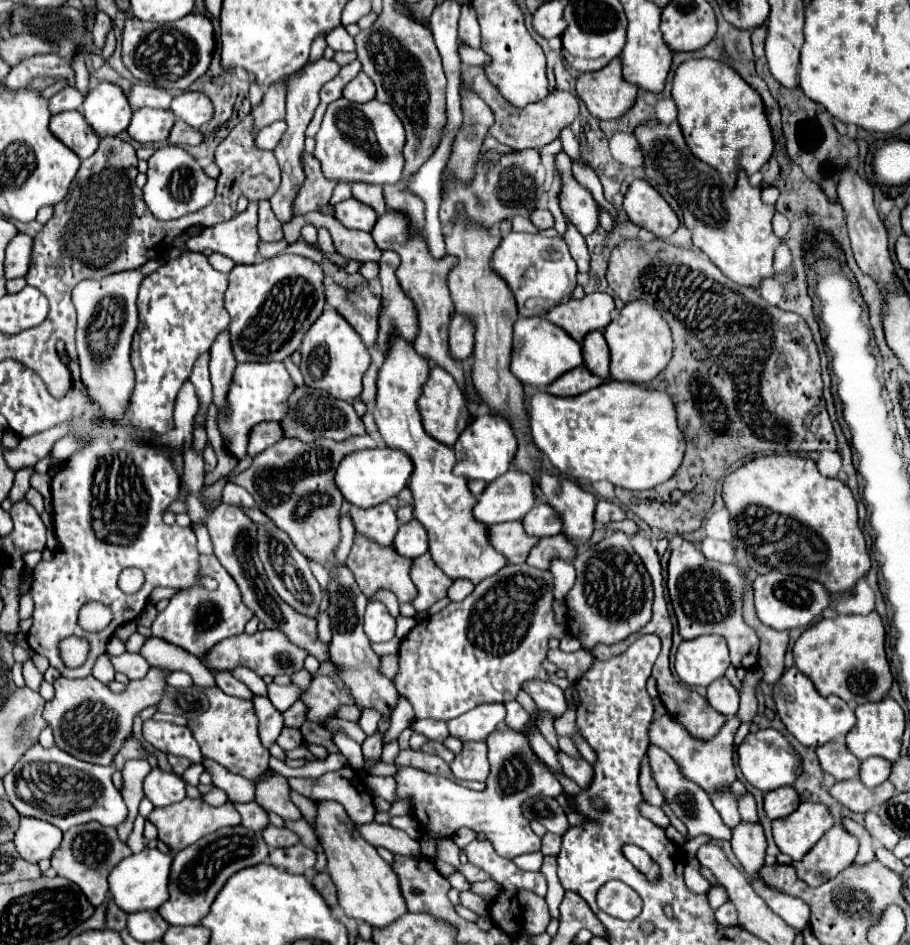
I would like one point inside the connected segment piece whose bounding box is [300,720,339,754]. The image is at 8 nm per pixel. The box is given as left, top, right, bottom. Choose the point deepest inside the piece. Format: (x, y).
(312, 732)

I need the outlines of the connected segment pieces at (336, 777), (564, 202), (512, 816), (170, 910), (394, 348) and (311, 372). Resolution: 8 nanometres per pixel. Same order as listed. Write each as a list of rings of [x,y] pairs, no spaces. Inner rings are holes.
[[[344,766],[336,772],[326,772],[320,778],[290,778],[290,788],[314,802],[334,800],[344,806],[354,824],[368,824],[374,820],[374,804],[364,780]]]
[[[560,152],[554,158],[554,166],[562,178],[562,188],[558,194],[562,214],[582,236],[592,234],[598,226],[598,204],[594,202],[590,190],[580,186],[572,176],[572,164],[566,152]]]
[[[502,726],[502,728],[496,728],[490,736],[488,736],[488,760],[490,760],[490,776],[488,776],[488,786],[482,790],[482,792],[476,792],[476,790],[468,790],[448,778],[442,778],[442,776],[434,776],[434,774],[428,774],[428,772],[422,772],[422,770],[416,770],[416,768],[400,768],[398,774],[396,774],[396,802],[398,800],[410,800],[412,804],[412,816],[418,820],[420,824],[420,838],[418,838],[418,844],[420,844],[420,852],[424,856],[434,856],[438,858],[436,854],[436,836],[444,836],[444,838],[450,838],[454,836],[454,832],[458,832],[460,828],[468,826],[472,828],[474,832],[484,832],[484,836],[494,844],[496,852],[504,858],[516,858],[520,854],[530,854],[530,852],[538,852],[540,850],[540,838],[532,832],[530,828],[530,822],[520,814],[520,804],[526,800],[526,798],[532,798],[532,796],[550,796],[550,798],[558,798],[560,792],[562,792],[562,786],[560,782],[548,772],[548,768],[536,758],[536,754],[532,752],[526,736],[522,736],[520,732],[514,732],[510,730],[508,726]]]
[[[244,826],[216,830],[174,856],[170,872],[170,900],[158,908],[160,916],[172,926],[192,926],[210,912],[210,906],[226,880],[242,868],[268,860],[270,848],[260,832],[248,832]]]
[[[394,338],[384,366],[378,372],[378,396],[372,414],[386,446],[404,450],[414,462],[414,474],[408,484],[414,494],[414,518],[428,530],[428,544],[434,562],[452,580],[466,578],[472,584],[480,584],[484,578],[494,576],[504,568],[508,560],[488,544],[488,528],[474,518],[472,508],[476,506],[476,498],[468,490],[468,480],[452,474],[452,468],[456,466],[454,452],[444,444],[438,444],[438,440],[430,438],[422,428],[416,400],[422,392],[422,384],[428,380],[428,372],[430,362],[406,340]]]
[[[326,308],[322,316],[312,324],[312,328],[304,336],[300,352],[302,352],[300,370],[310,388],[326,390],[338,400],[350,400],[360,396],[362,376],[370,366],[370,352],[360,340],[360,336],[352,332],[352,326],[334,308]]]

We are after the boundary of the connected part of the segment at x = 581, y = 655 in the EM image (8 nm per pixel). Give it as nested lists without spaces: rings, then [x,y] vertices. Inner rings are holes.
[[[550,650],[548,660],[554,662],[558,668],[562,668],[570,682],[576,682],[582,676],[582,672],[586,672],[590,668],[592,654],[582,652],[582,650],[572,652],[572,654],[566,654],[562,650]]]

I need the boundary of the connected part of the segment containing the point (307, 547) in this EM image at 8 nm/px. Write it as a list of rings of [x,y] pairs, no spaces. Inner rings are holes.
[[[352,436],[342,442],[314,440],[314,444],[304,444],[296,438],[284,438],[258,454],[250,468],[228,478],[228,482],[248,490],[256,500],[256,506],[292,538],[294,546],[304,556],[326,566],[338,548],[338,518],[340,504],[344,500],[334,482],[336,468],[344,456],[376,446],[378,442],[372,436]],[[284,484],[288,492],[286,496],[282,490]]]

